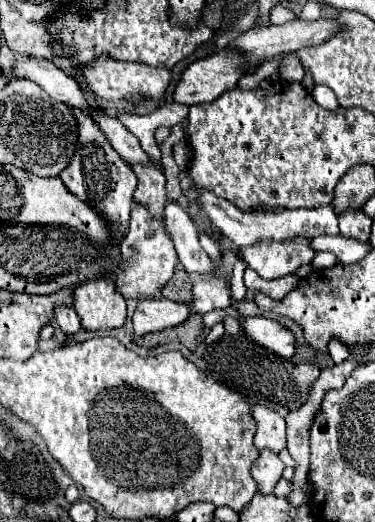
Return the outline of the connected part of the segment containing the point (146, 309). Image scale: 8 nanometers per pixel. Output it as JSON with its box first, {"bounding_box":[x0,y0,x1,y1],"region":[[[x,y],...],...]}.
{"bounding_box":[134,299,190,335],"region":[[[144,299],[134,311],[134,333],[146,335],[152,331],[162,331],[168,327],[182,325],[190,317],[190,309],[184,303],[170,299]]]}

